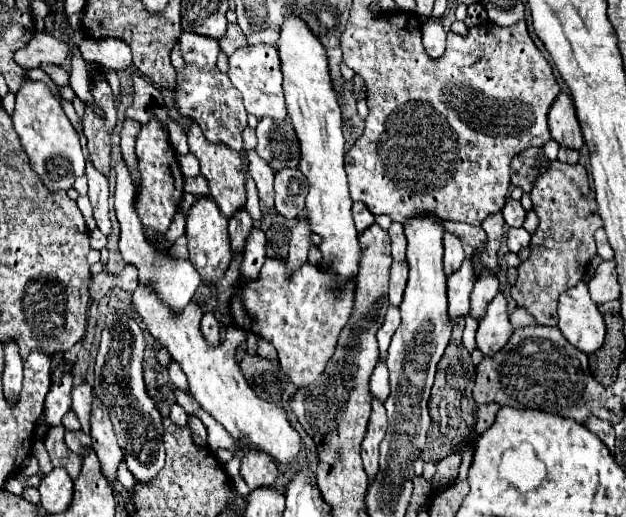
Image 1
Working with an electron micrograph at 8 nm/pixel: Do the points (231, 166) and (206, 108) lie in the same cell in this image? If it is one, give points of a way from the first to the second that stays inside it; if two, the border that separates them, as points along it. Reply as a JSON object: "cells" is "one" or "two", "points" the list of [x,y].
{"cells":"two","points":[[192,120],[201,127],[201,132],[204,132],[206,139],[217,144],[226,144],[230,149],[239,152]]}

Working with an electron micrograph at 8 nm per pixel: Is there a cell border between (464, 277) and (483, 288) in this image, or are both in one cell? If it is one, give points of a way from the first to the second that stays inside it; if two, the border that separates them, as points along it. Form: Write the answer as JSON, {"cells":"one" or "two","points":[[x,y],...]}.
{"cells":"two","points":[[470,312],[470,297],[474,283],[477,279],[476,273]]}

